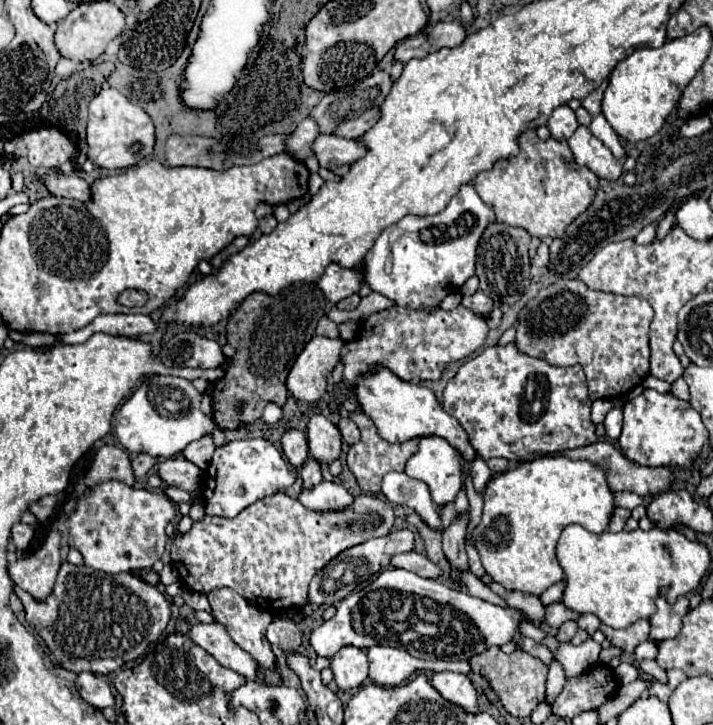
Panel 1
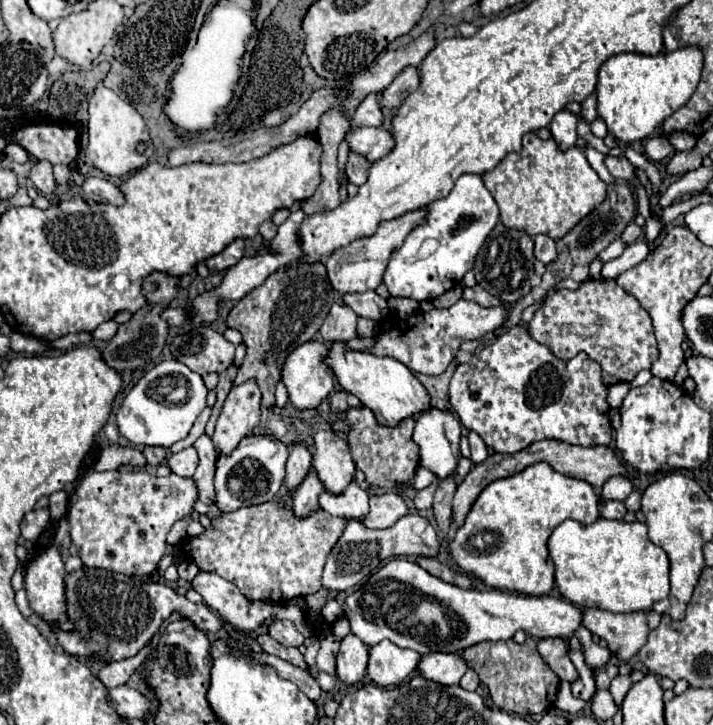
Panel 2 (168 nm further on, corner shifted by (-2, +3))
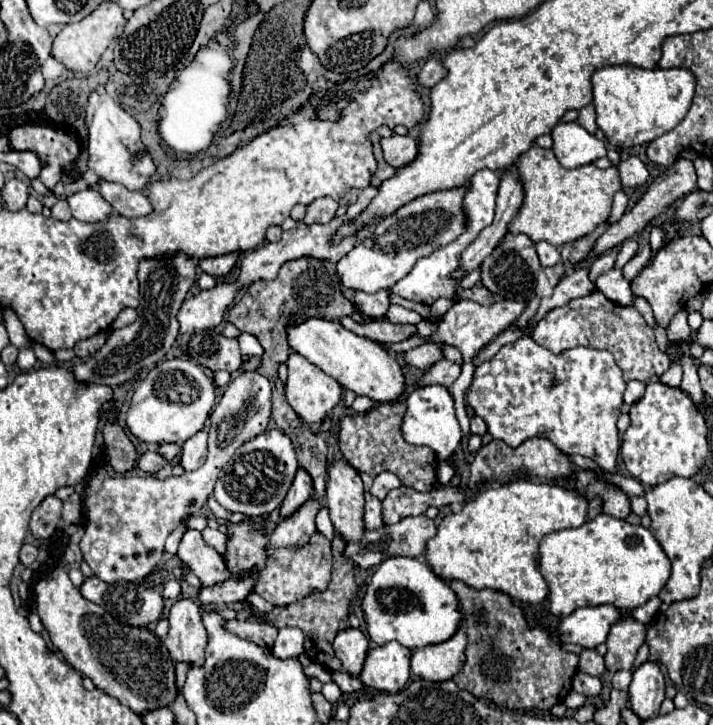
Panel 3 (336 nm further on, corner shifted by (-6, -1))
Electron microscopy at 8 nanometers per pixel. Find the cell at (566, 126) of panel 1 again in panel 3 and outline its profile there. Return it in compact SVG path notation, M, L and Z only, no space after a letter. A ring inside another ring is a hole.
M558 122L550 136L552 136L552 140L554 140L552 150L554 150L558 162L560 162L564 168L578 168L578 166L590 164L590 162L606 156L606 144L604 144L602 140L598 140L596 136L588 134L578 122Z

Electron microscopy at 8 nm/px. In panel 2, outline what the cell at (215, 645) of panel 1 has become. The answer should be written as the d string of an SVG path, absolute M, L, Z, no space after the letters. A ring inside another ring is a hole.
M262 652L262 654L252 654L252 658L258 660L258 662L264 662L264 664L274 666L282 678L294 682L312 702L318 702L318 700L322 698L322 690L320 690L318 682L316 682L304 668L294 666L294 664L290 664L290 662L286 662L286 660L280 660L278 656L270 656L270 654L266 654L266 652Z

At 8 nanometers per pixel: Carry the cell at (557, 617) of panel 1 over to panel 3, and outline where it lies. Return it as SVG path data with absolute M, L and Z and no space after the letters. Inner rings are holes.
M620 614L620 620L612 624L608 632L606 668L610 672L632 670L638 648L646 642L646 624L638 622L632 614Z

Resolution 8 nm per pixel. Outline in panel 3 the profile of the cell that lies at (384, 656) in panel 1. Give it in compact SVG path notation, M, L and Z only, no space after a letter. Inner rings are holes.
M398 642L374 646L366 656L360 680L382 692L400 692L410 678L410 658L412 650Z

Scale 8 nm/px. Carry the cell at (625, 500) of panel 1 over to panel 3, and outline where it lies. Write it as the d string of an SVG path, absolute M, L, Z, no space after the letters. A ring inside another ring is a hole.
M522 336L514 344L506 344L500 348L500 352L491 360L491 374L490 362L484 362L474 370L474 380L468 388L466 402L472 408L472 412L486 422L488 434L494 440L502 440L508 446L516 448L528 438L546 438L562 452L588 456L602 470L614 474L620 450L620 434L616 428L616 420L620 416L620 406L624 402L624 390L626 382L610 352L576 346L556 356L550 350L536 344L530 336Z

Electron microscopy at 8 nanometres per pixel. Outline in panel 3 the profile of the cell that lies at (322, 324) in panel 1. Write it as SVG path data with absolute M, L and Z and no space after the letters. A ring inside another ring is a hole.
M344 316L340 318L340 324L362 336L362 338L368 338L368 340L374 340L378 344L384 344L384 342L400 342L400 340L406 340L416 328L414 326L400 326L400 324L392 324L390 320L376 320L376 322L370 322L370 324L358 324L354 322L352 318Z

